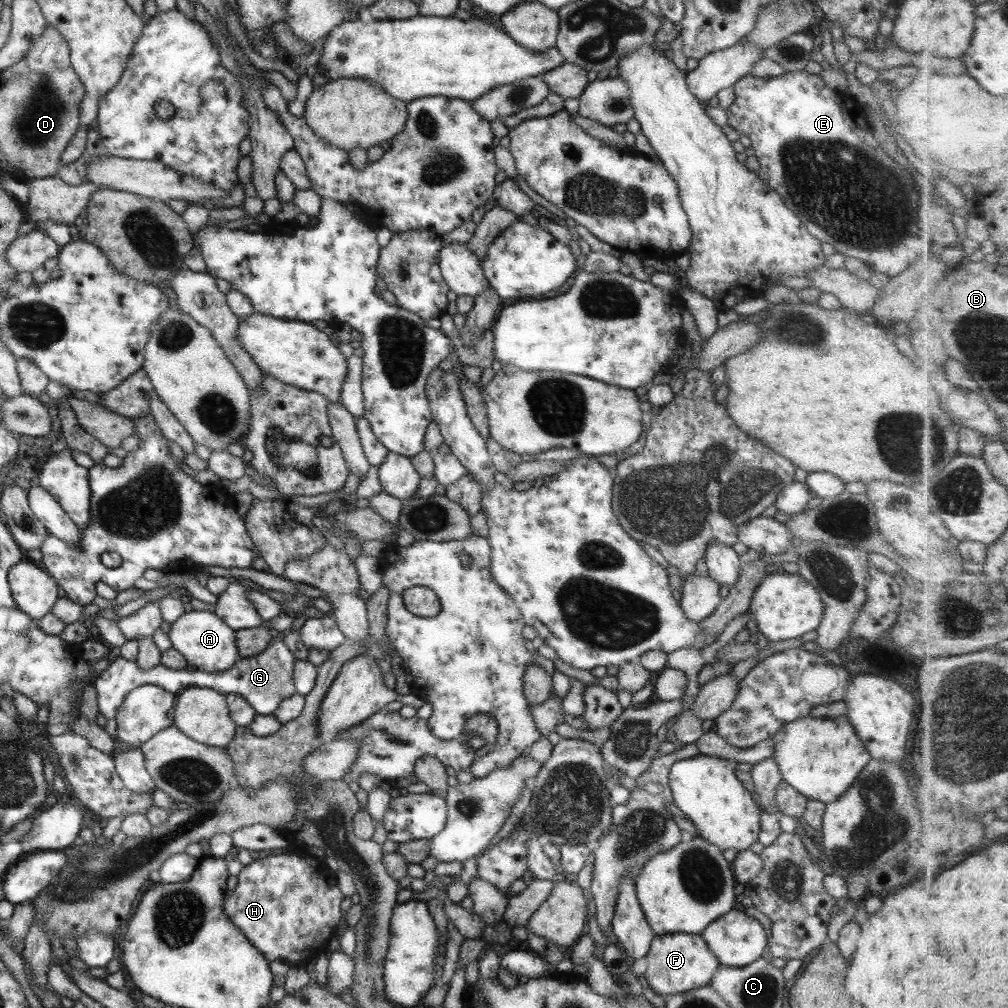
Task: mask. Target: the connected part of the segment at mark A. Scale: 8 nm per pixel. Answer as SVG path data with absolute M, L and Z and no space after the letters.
M192 610L179 616L175 622L170 624L167 638L171 641L171 648L183 656L186 665L204 673L218 673L233 667L239 660L239 656L234 644L234 632L231 631L215 614L205 612L205 610Z

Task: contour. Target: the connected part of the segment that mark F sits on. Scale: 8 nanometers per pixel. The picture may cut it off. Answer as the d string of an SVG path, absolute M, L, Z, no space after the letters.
M698 934L654 935L645 960L647 965L643 973L644 979L653 992L663 997L709 984L720 965Z

